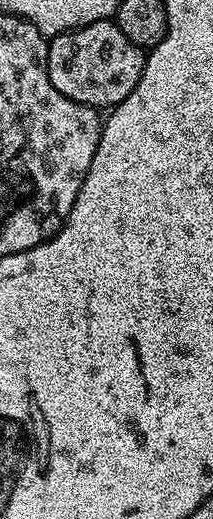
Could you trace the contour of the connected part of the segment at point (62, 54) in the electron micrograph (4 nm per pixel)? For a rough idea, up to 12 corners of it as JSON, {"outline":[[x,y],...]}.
{"outline":[[101,19],[53,36],[64,97],[112,109],[136,89],[143,48]]}

